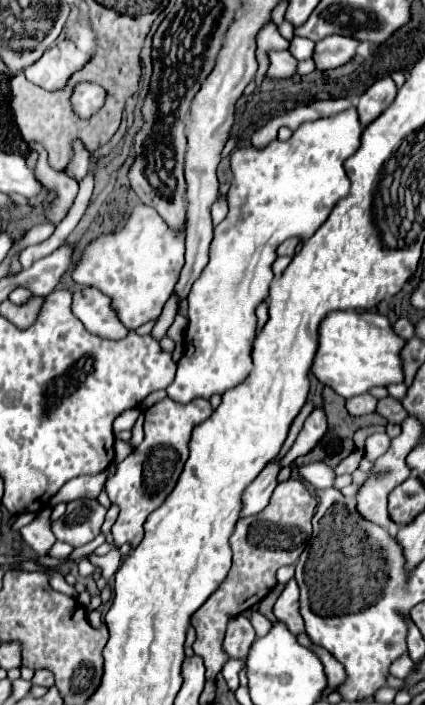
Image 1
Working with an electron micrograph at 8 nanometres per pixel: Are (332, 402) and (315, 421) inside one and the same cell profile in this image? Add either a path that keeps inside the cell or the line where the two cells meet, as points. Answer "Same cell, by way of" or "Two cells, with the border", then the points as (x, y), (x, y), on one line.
Two cells, with the border (294, 463), (299, 456), (304, 456), (311, 452), (327, 433), (326, 416), (322, 408)

